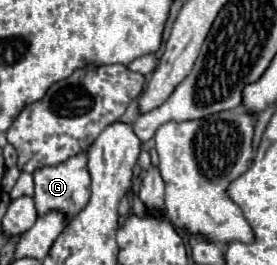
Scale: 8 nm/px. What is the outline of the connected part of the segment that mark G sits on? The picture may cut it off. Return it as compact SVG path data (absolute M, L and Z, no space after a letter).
M80 152L66 162L60 162L56 166L42 166L38 168L34 176L34 202L38 214L46 214L50 210L60 210L66 214L66 218L72 218L72 214L78 214L84 208L84 202L88 202L88 186L90 186L90 172L88 172L88 154Z

